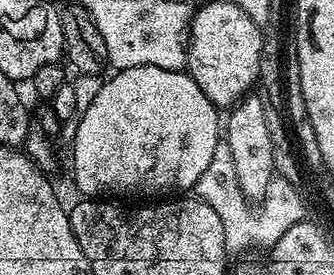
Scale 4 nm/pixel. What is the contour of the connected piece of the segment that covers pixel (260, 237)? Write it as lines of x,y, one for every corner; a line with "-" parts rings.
222,143
214,151
214,159
210,159
210,167
202,171
202,179
198,179
194,190
195,196
201,201
205,201
210,207
214,207
218,219
222,219
224,228
224,245
229,254
236,255
242,253
251,245
264,245
270,247
294,223
305,220
304,201
300,198
300,193
288,181
273,180
270,190
272,197
272,217
268,217
268,209
260,205
255,209
255,204
250,203
249,198
245,197
242,187
238,187
238,174
234,171
234,155
230,155
230,147

